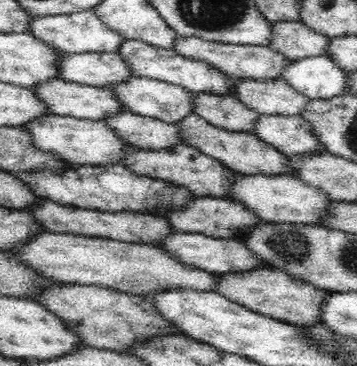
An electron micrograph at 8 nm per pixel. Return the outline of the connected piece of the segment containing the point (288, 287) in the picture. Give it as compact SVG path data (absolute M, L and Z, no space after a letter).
M255 267L244 271L214 273L214 291L244 306L247 310L266 317L285 321L291 325L312 325L322 323L320 308L329 290L317 288L308 282L293 278L284 270L271 267Z

